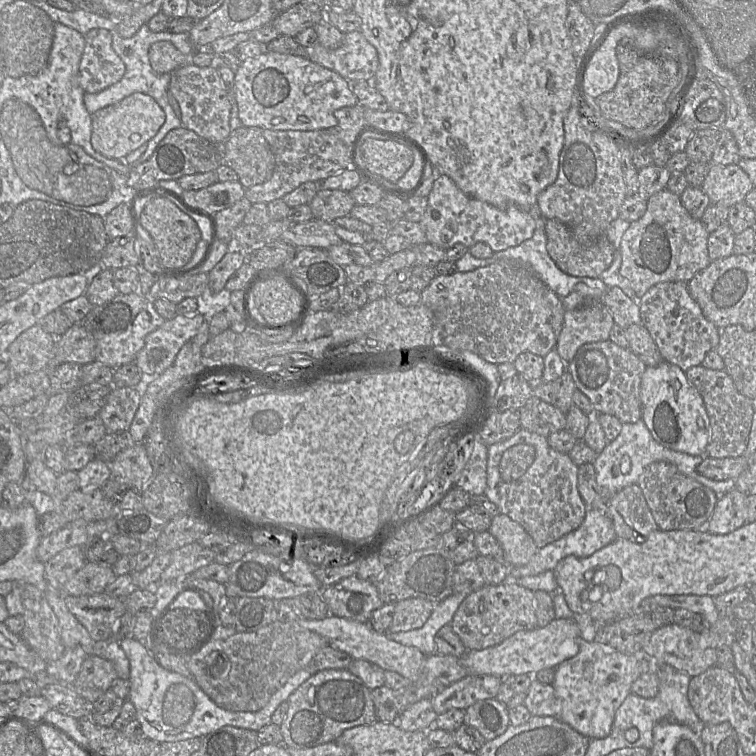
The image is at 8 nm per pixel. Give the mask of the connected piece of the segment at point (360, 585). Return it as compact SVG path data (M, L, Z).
M356 575L324 587L321 596L331 615L360 623L369 623L372 612L383 605L376 583L361 580Z

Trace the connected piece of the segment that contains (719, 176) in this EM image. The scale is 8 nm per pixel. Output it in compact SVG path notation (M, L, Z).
M711 164L701 186L710 203L726 207L744 201L752 188L749 176L737 164Z

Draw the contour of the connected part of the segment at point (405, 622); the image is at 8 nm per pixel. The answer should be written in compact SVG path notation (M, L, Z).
M423 598L397 602L388 631L397 633L421 628L432 614L434 606L435 603Z

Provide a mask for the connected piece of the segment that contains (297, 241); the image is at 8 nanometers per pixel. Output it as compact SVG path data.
M319 219L292 225L281 234L280 239L298 249L306 247L328 249L343 242L335 232L333 223Z

